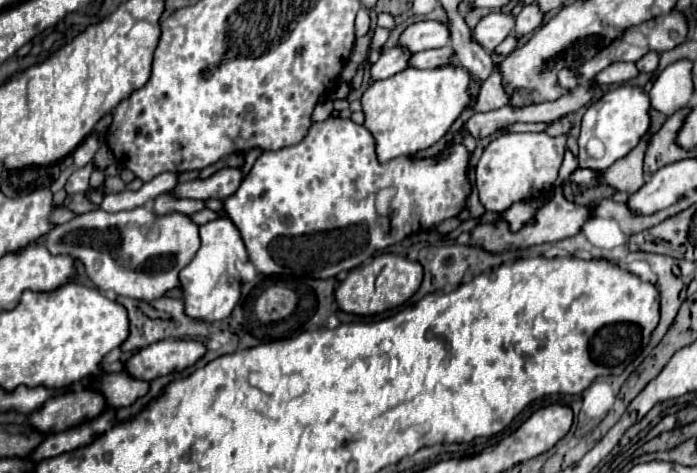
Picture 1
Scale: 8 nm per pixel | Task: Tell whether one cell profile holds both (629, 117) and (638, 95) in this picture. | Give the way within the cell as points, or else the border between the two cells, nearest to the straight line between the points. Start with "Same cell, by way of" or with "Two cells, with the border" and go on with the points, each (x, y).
Same cell, by way of (632, 106)

